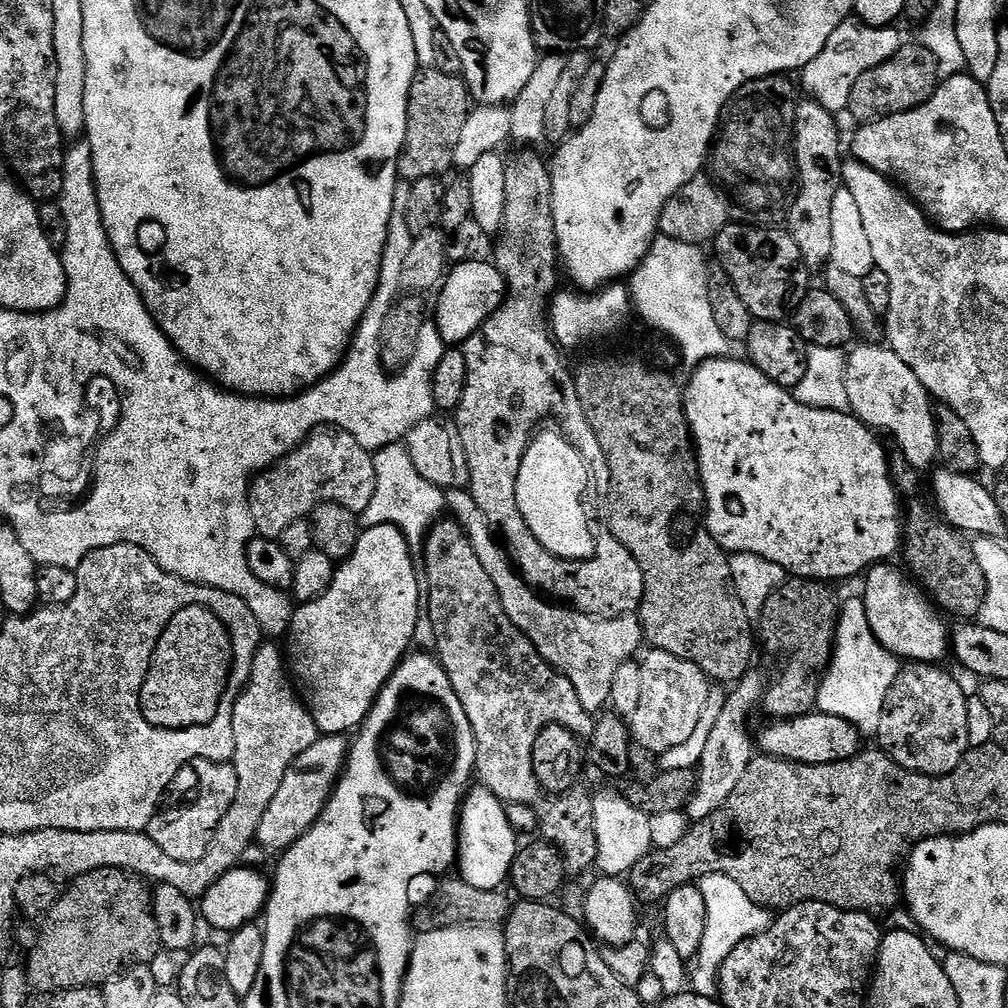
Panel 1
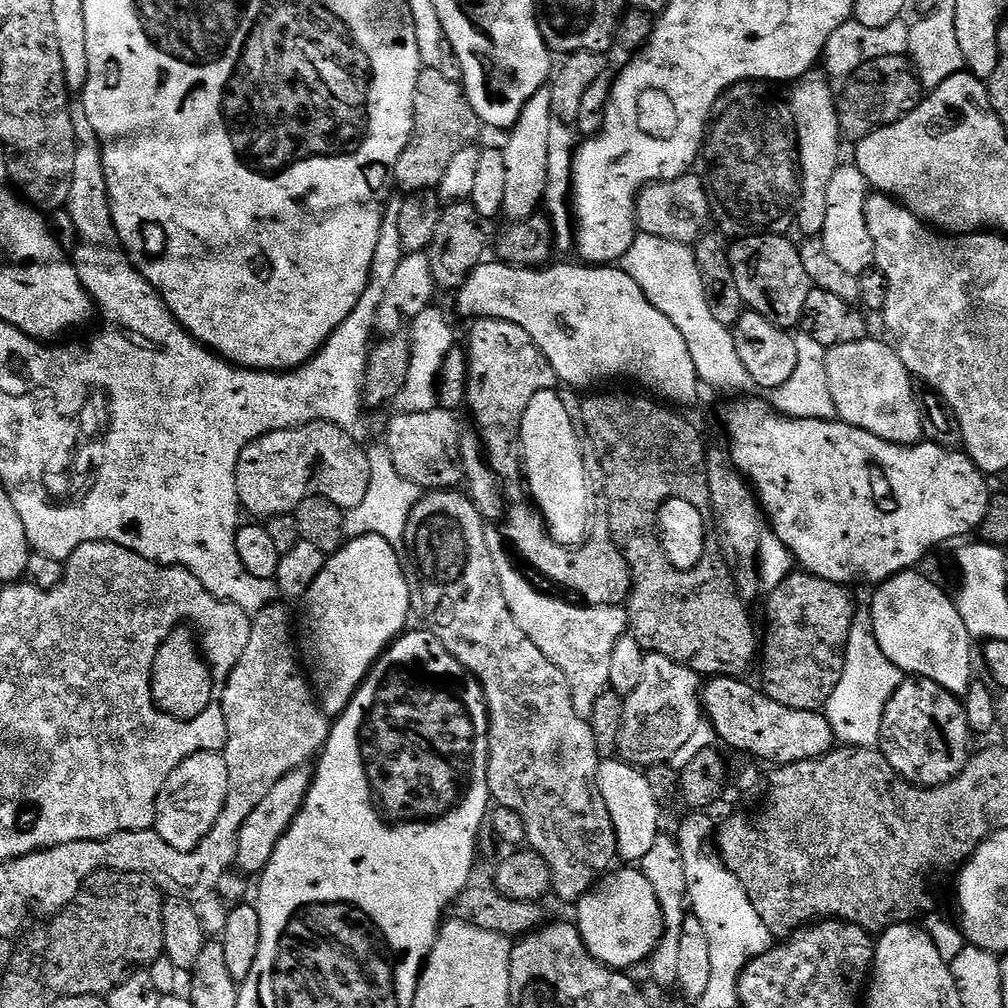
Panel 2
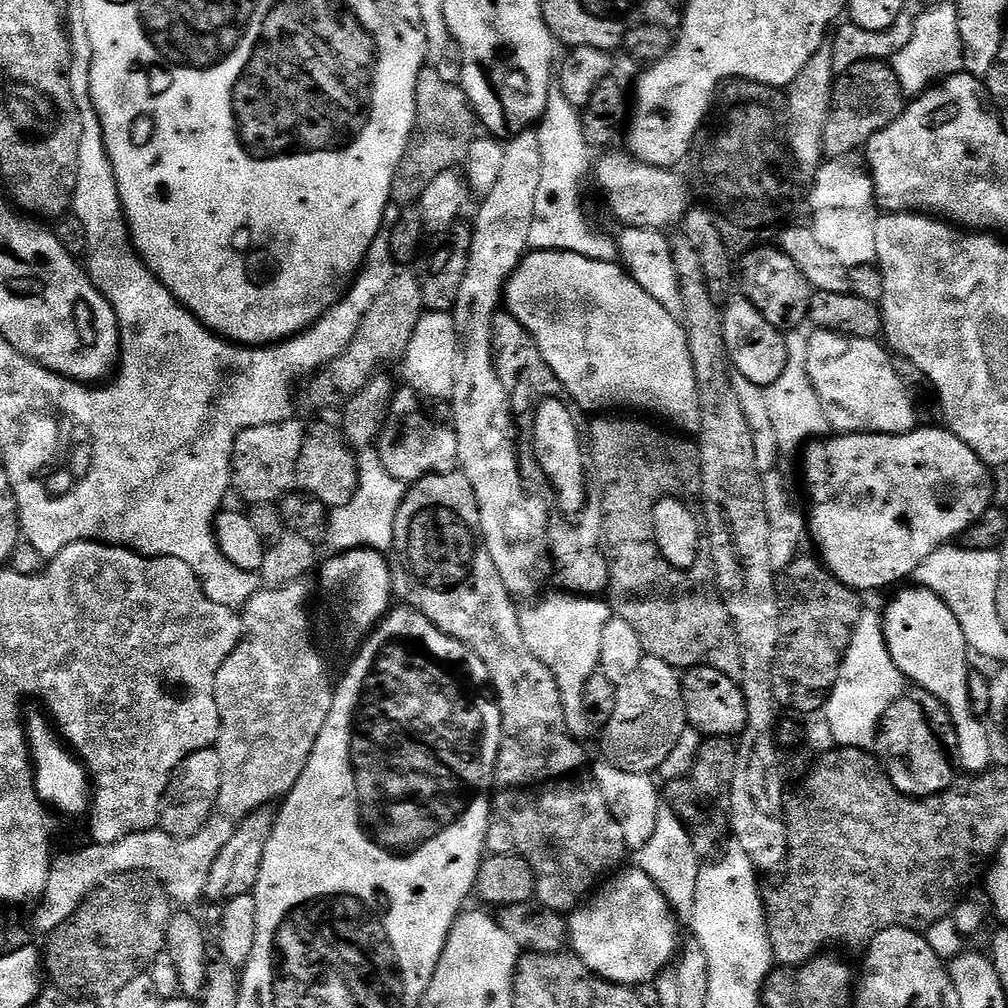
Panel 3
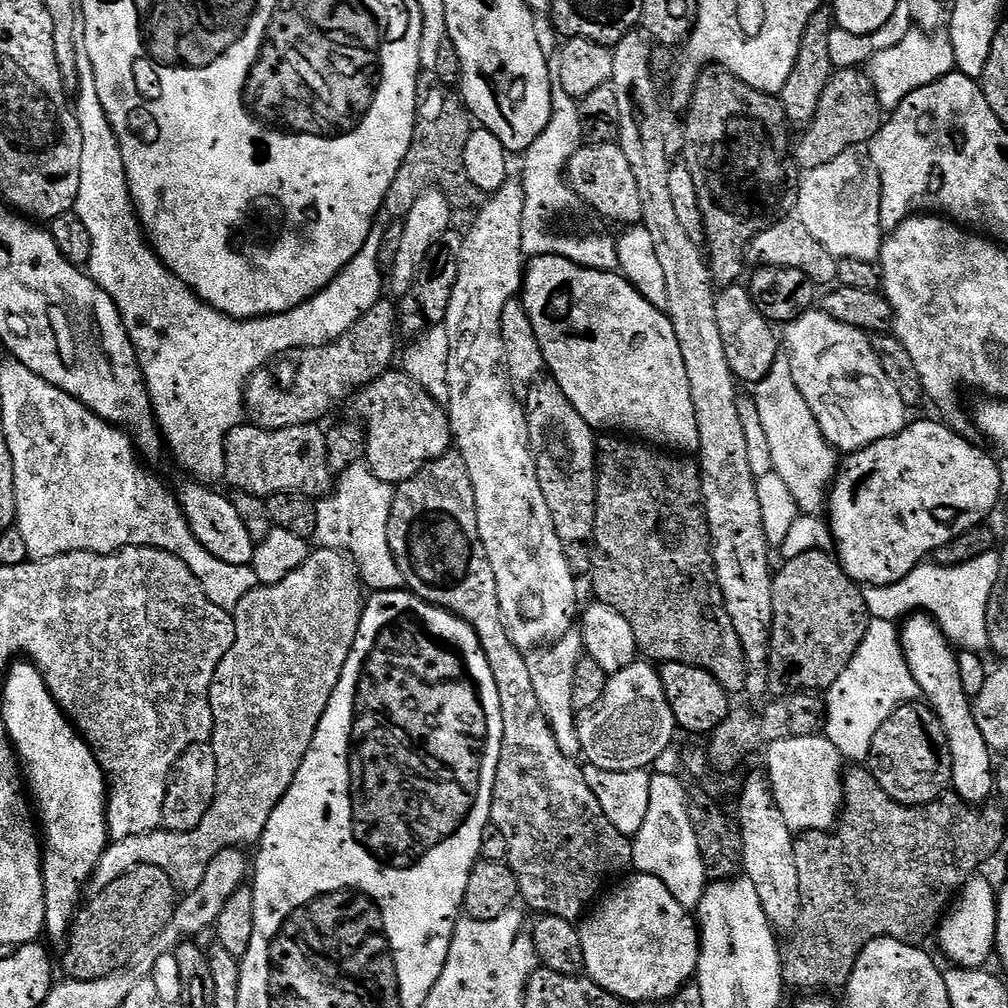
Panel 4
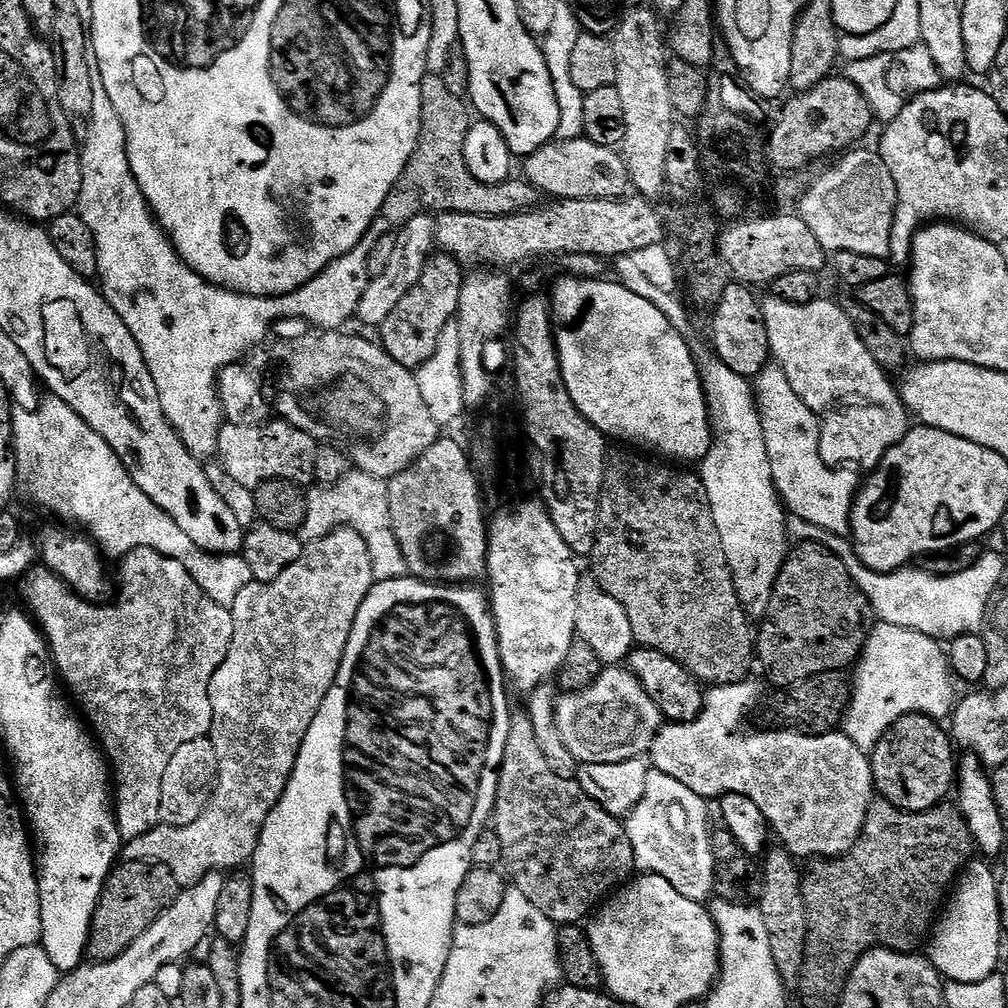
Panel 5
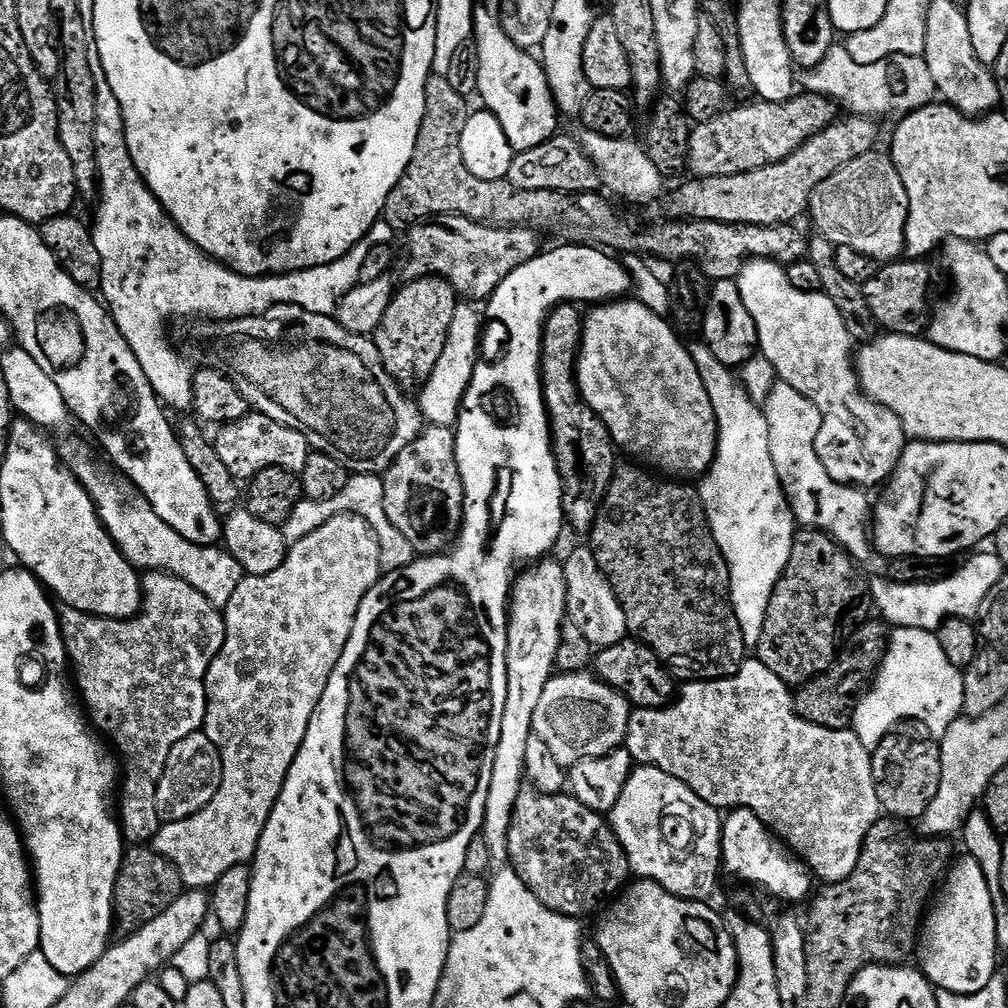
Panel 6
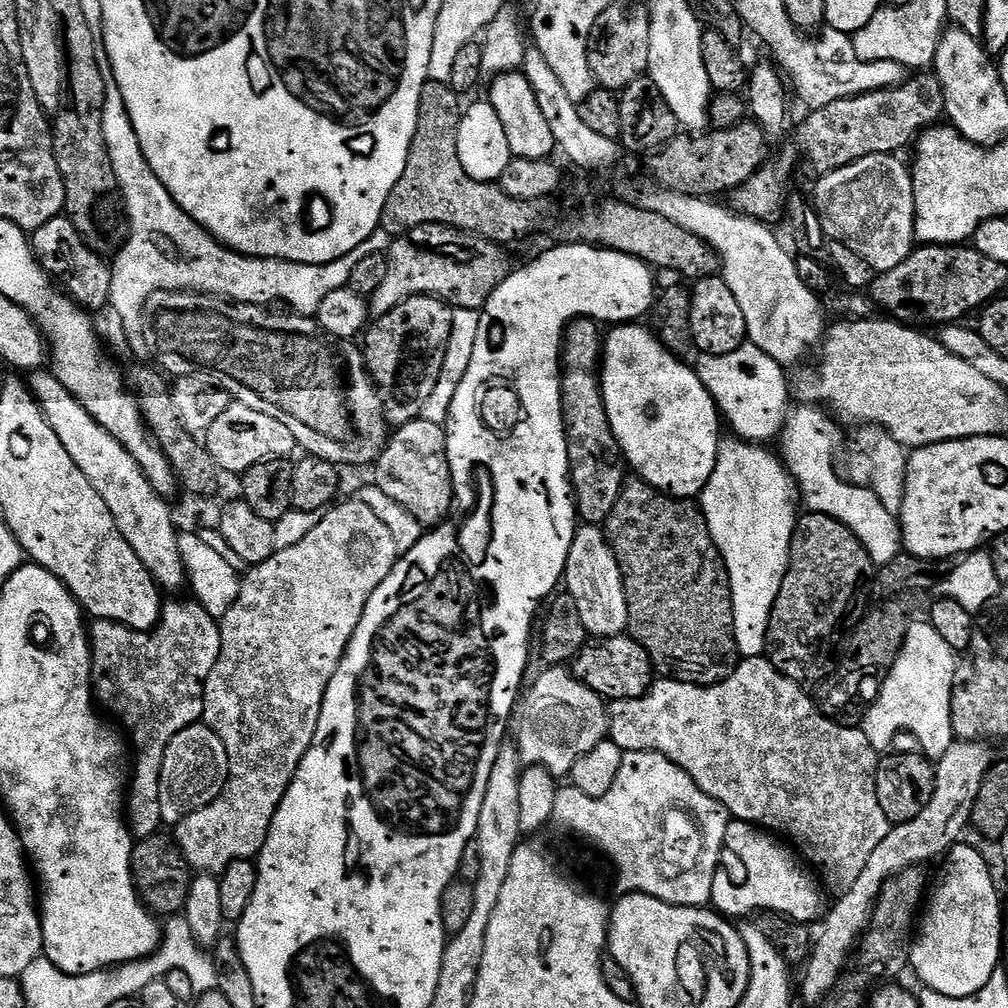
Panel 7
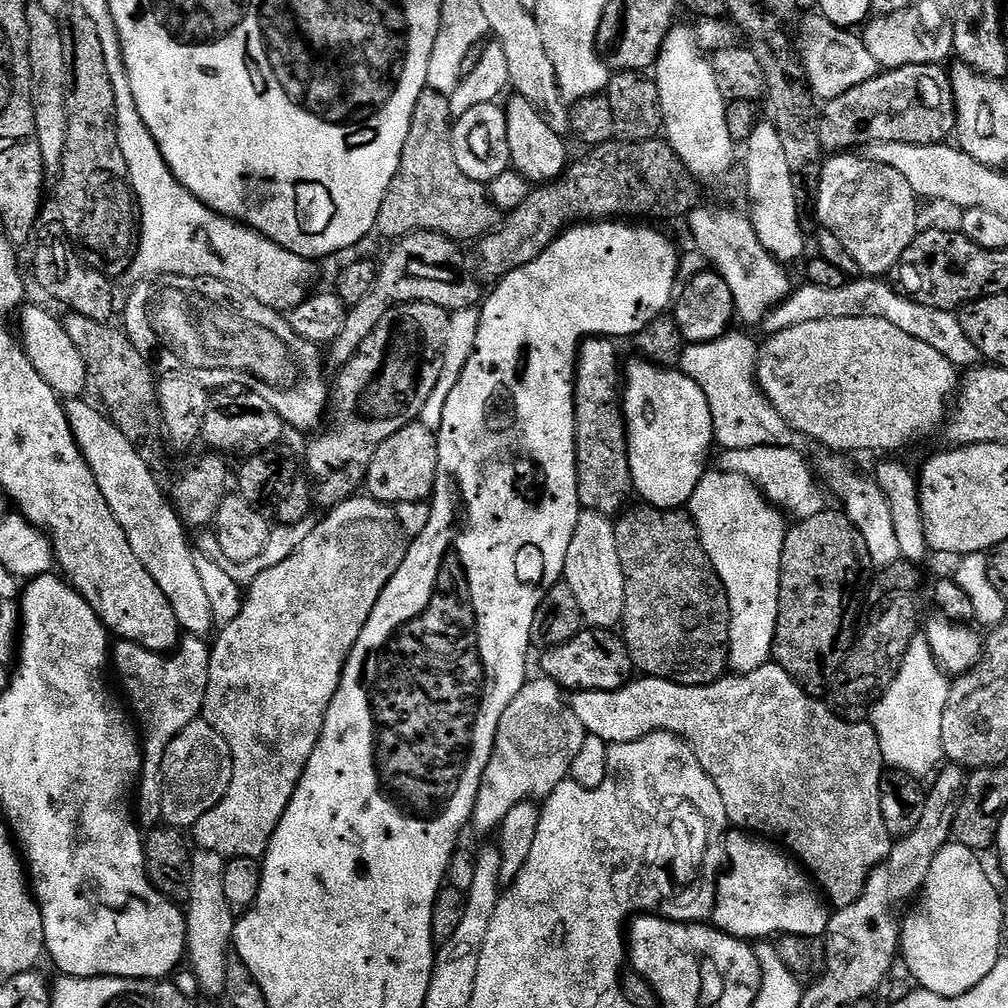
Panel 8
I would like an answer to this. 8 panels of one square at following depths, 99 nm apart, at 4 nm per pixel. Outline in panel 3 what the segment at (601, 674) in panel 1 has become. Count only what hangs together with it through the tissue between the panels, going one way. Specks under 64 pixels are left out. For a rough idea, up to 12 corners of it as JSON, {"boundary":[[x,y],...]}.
{"boundary":[[559,594],[519,613],[552,672],[564,719],[584,728],[582,690],[600,667],[603,599]]}

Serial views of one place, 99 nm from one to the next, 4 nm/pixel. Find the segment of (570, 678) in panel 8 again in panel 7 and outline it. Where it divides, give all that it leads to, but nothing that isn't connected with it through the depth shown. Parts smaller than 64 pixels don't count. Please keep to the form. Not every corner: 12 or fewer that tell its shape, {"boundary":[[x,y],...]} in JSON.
{"boundary":[[627,634],[589,639],[570,672],[608,702],[643,698],[648,651]]}

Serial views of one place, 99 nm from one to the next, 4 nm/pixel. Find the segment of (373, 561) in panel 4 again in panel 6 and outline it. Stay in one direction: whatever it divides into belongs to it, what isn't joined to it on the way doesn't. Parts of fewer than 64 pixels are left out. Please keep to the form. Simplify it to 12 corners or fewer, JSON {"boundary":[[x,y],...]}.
{"boundary":[[349,475],[342,494],[301,498],[282,526],[290,546],[353,512],[378,534],[385,573],[417,559],[386,516],[384,482]]}

